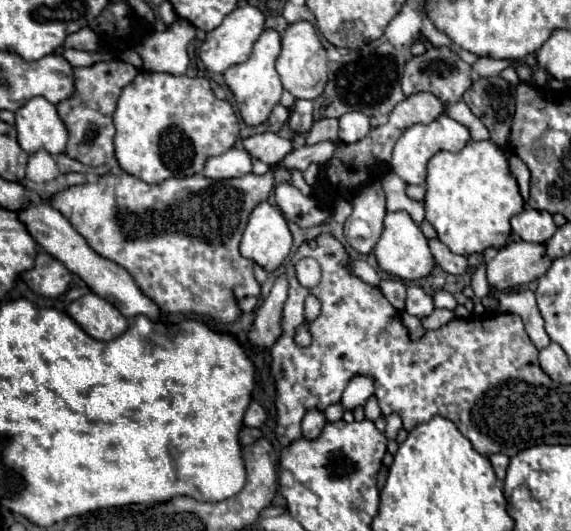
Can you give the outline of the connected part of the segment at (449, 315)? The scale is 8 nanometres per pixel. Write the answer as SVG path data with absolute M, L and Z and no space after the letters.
M435 308L435 312L431 316L427 316L427 320L423 320L423 326L427 330L433 330L433 328L441 328L443 324L451 322L455 318L455 312L451 310L445 310L445 308Z

